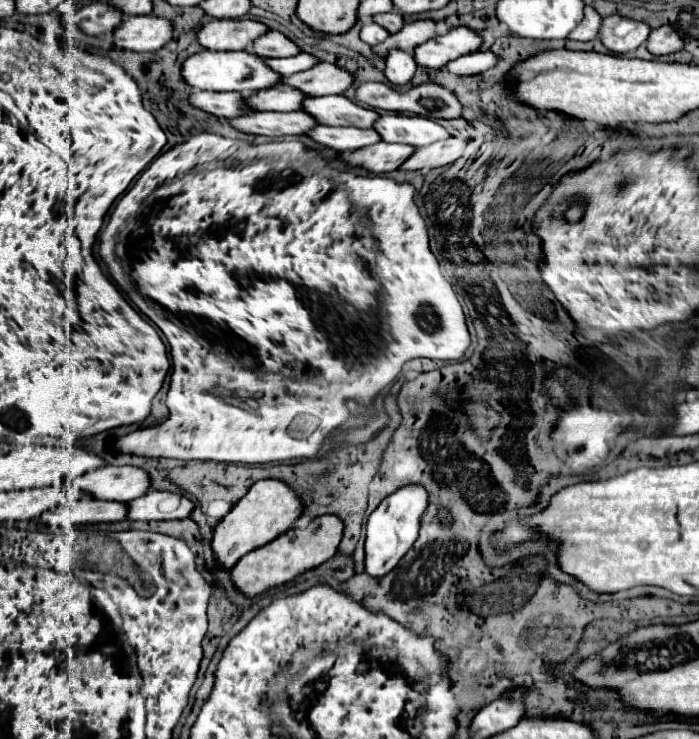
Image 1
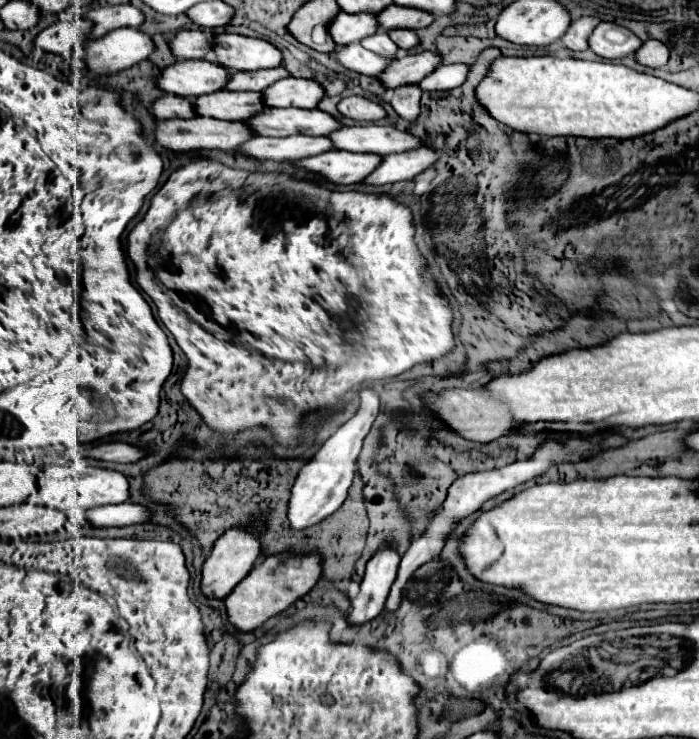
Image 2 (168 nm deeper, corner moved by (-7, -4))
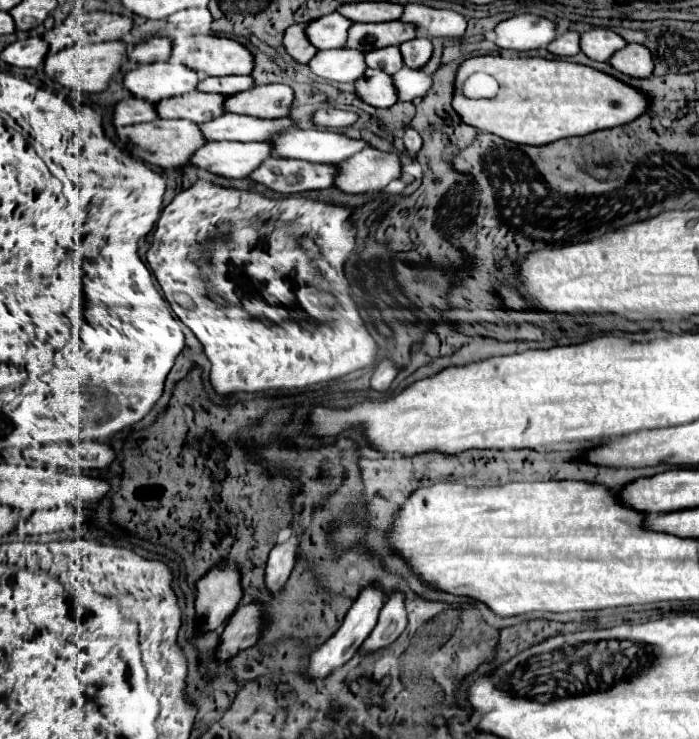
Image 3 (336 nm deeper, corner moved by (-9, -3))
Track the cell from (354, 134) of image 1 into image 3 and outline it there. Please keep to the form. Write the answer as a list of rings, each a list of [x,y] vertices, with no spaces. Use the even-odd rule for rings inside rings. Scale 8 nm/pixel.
[[[213,141],[203,145],[191,163],[209,169],[215,175],[241,179],[253,173],[261,161],[269,159],[273,145],[269,143],[241,143],[241,141]]]

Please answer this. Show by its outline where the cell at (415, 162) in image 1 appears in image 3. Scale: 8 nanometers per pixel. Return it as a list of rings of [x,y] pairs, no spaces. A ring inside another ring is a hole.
[[[363,149],[337,165],[339,175],[335,187],[345,193],[383,191],[389,181],[401,177],[399,153],[385,153],[379,149]]]

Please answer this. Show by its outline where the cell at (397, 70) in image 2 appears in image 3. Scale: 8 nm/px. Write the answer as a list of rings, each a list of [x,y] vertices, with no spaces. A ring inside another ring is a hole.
[[[367,69],[365,77],[355,85],[357,95],[373,107],[391,107],[399,95],[397,87],[393,85],[393,77],[389,73],[381,73],[381,69]]]

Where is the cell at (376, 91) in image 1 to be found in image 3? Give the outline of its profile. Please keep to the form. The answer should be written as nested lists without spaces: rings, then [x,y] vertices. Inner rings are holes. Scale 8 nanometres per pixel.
[[[319,109],[315,111],[315,123],[329,127],[329,129],[341,129],[341,127],[349,127],[357,121],[357,113],[353,111],[345,111],[345,109]]]

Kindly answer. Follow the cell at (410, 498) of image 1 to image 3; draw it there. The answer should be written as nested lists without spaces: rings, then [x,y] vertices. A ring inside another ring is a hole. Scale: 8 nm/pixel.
[[[367,585],[367,587],[363,587],[361,593],[359,593],[359,597],[353,601],[351,609],[347,611],[345,621],[343,621],[343,625],[337,629],[337,633],[335,633],[331,639],[327,639],[327,641],[311,655],[311,659],[309,659],[309,673],[313,673],[313,677],[325,677],[325,675],[329,675],[333,669],[345,665],[345,663],[357,653],[357,649],[361,647],[361,643],[367,639],[367,635],[373,631],[383,603],[385,603],[385,593],[383,593],[383,589],[379,589],[377,585]]]

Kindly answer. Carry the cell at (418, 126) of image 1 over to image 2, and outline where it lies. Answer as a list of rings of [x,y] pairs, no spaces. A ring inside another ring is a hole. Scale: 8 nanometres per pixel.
[[[375,124],[343,126],[327,134],[327,138],[331,140],[335,150],[347,150],[355,154],[377,154],[377,156],[415,150],[423,144],[421,138],[411,136],[409,132]]]

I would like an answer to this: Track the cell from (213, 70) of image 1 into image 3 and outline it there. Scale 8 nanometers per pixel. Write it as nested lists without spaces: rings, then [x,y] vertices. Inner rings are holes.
[[[175,63],[139,65],[137,69],[129,71],[123,79],[123,85],[133,95],[153,103],[165,97],[177,97],[195,91],[197,83],[199,83],[199,73],[195,69]]]

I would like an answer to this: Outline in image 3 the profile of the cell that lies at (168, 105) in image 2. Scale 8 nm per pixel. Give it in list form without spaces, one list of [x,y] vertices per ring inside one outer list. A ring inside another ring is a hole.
[[[129,97],[123,99],[121,103],[115,105],[115,125],[135,125],[135,123],[145,123],[145,121],[155,121],[157,109],[153,109],[155,103],[149,103],[141,97]]]

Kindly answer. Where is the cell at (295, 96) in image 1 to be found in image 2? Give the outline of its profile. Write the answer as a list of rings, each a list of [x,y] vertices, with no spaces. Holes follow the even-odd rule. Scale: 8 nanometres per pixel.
[[[229,90],[197,96],[193,100],[193,108],[197,116],[217,120],[245,120],[251,118],[251,114],[263,110],[263,106],[259,106],[257,92],[229,92]]]

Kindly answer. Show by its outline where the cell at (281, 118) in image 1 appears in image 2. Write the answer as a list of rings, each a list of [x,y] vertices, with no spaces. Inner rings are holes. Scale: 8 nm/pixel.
[[[189,118],[189,120],[161,120],[155,124],[153,140],[157,146],[185,154],[185,152],[195,152],[195,150],[223,150],[223,152],[233,152],[241,142],[247,138],[253,138],[251,130],[245,130],[247,126],[241,126],[241,122],[223,122],[223,120],[213,120],[213,118]]]

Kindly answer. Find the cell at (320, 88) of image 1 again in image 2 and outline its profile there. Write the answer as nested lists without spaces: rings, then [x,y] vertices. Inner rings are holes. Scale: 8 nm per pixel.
[[[283,78],[261,92],[261,102],[267,108],[315,108],[323,98],[323,88],[315,80]]]

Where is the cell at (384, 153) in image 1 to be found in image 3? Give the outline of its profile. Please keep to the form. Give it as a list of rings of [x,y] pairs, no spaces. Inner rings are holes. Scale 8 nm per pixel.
[[[277,157],[265,159],[261,167],[251,173],[253,181],[285,195],[333,187],[333,177],[337,177],[337,165]]]

